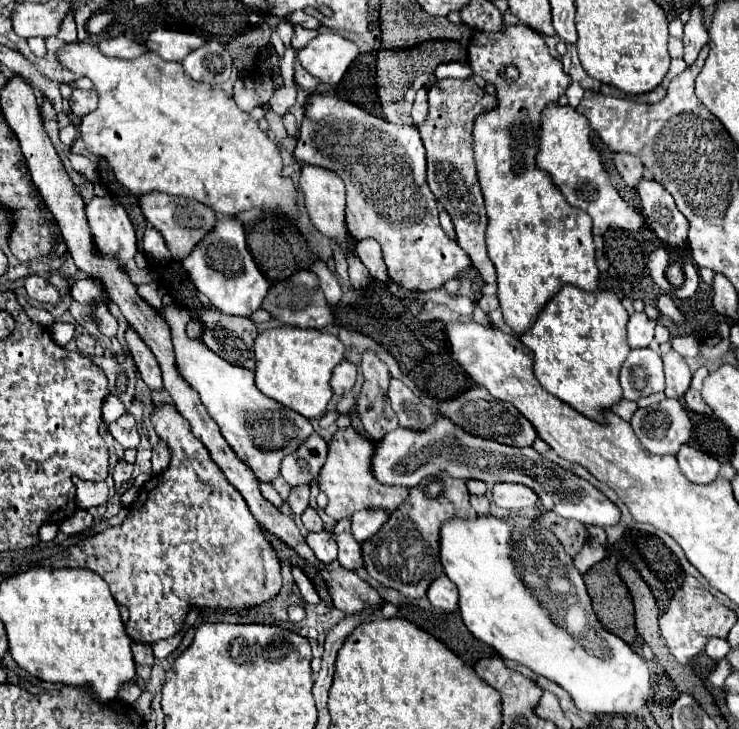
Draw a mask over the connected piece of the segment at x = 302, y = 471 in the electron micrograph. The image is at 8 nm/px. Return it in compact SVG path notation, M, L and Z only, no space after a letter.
M312 432L304 440L304 444L300 444L298 454L288 454L282 460L282 470L280 470L282 478L290 486L312 484L312 480L316 480L320 468L324 466L326 452L328 452L326 440L318 432Z

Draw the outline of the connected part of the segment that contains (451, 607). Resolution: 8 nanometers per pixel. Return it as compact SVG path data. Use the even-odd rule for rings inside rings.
M442 574L432 580L426 592L428 600L432 602L434 608L444 610L444 612L454 612L458 608L458 592L456 586Z

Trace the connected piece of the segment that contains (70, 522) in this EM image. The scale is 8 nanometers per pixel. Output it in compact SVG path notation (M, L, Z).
M77 509L68 520L58 523L59 530L68 536L83 533L91 528L93 516L87 510Z

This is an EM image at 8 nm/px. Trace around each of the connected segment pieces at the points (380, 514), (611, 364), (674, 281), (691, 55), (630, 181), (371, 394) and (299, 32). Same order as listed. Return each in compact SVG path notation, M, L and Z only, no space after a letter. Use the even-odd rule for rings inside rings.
M372 508L372 510L360 510L352 516L352 534L358 542L364 542L366 538L374 536L376 530L380 530L380 526L390 518L388 512L380 510L380 508Z
M566 284L546 302L534 326L520 340L534 352L534 376L550 394L606 424L604 412L622 400L618 376L632 350L626 342L626 322L628 312L614 292L584 292Z
M672 262L666 270L666 278L672 286L680 286L684 280L684 272L682 272L682 264L680 262Z
M698 4L692 6L692 16L684 26L684 60L686 66L692 66L698 58L700 48L708 42L708 32L702 26L702 8Z
M616 152L614 164L616 164L616 170L620 172L620 176L624 178L624 182L628 186L636 186L640 182L640 178L644 178L644 166L642 166L640 158L634 154Z
M372 350L364 352L360 368L366 380L356 398L356 412L362 420L366 436L376 442L386 432L398 428L398 418L388 400L388 386L392 376L388 366Z
M294 26L294 36L292 36L292 46L294 50L302 50L314 36L318 36L318 30L304 30L300 26Z

